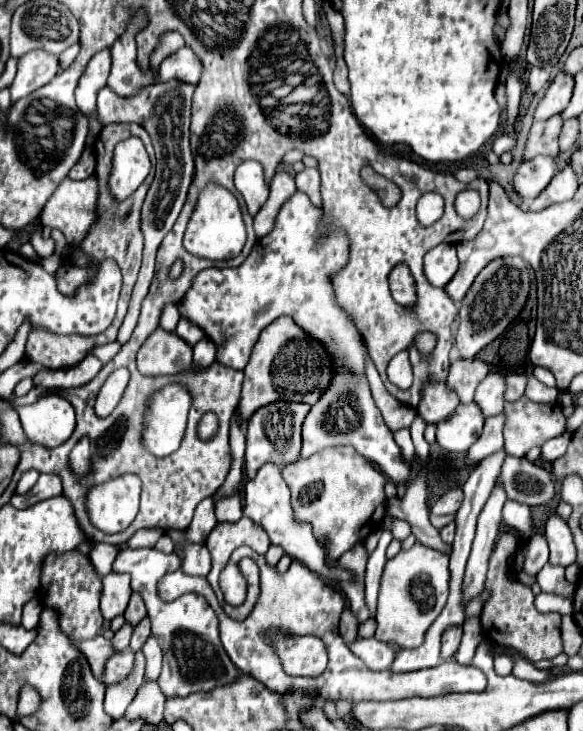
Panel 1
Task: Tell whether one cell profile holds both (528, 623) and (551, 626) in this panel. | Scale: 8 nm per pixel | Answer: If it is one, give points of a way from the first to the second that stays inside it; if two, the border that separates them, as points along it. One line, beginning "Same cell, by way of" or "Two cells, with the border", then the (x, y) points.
Same cell, by way of (550, 624)

